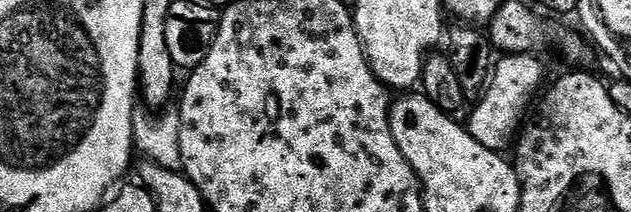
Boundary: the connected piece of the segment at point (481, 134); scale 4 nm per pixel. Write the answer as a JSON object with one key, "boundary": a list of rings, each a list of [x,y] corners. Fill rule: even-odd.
{"boundary":[[[537,54],[506,55],[499,59],[502,60],[499,63],[497,60],[493,64],[492,74],[484,88],[484,94],[481,96],[483,99],[479,101],[478,108],[470,115],[468,130],[472,137],[476,137],[476,141],[480,141],[480,145],[484,145],[484,149],[506,153],[515,146],[516,136],[519,134],[532,104],[539,92],[543,90],[542,78],[545,77],[546,71],[542,68],[542,63],[538,60],[541,58]]]}

